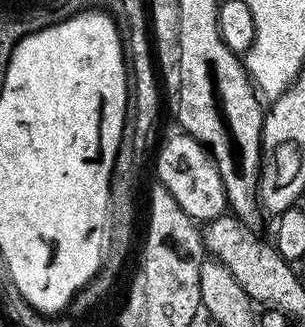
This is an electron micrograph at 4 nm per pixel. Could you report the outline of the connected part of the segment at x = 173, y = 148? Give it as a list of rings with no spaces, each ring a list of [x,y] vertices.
[[[176,132],[161,148],[156,160],[157,181],[178,201],[182,210],[197,222],[209,222],[227,211],[227,198],[222,178],[212,156],[203,143],[190,135]]]

